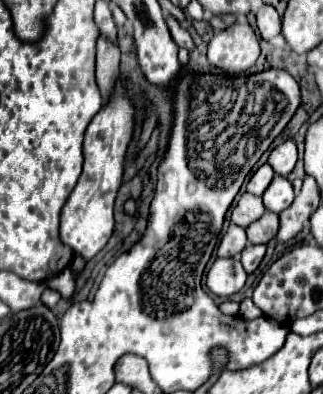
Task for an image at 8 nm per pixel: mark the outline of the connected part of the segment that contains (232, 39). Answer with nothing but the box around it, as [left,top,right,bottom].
[208,22,260,74]

